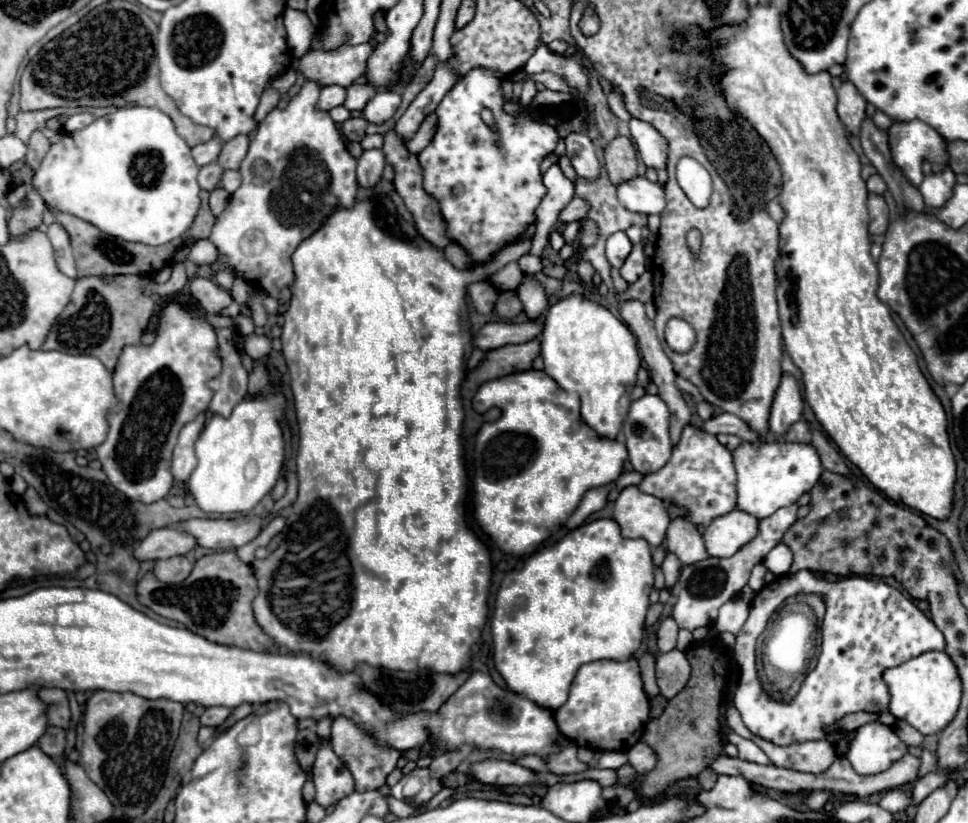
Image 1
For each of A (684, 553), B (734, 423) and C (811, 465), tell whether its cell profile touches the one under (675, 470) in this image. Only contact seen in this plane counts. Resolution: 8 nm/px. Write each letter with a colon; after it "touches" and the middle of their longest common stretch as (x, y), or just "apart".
A: touches (691, 522)
B: touches (708, 433)
C: touches (736, 478)

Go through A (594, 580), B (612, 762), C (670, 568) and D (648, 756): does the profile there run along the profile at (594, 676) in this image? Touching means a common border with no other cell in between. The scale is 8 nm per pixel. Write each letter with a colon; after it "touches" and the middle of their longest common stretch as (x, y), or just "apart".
A: touches (588, 663)
B: touches (614, 749)
C: apart
D: touches (633, 744)

